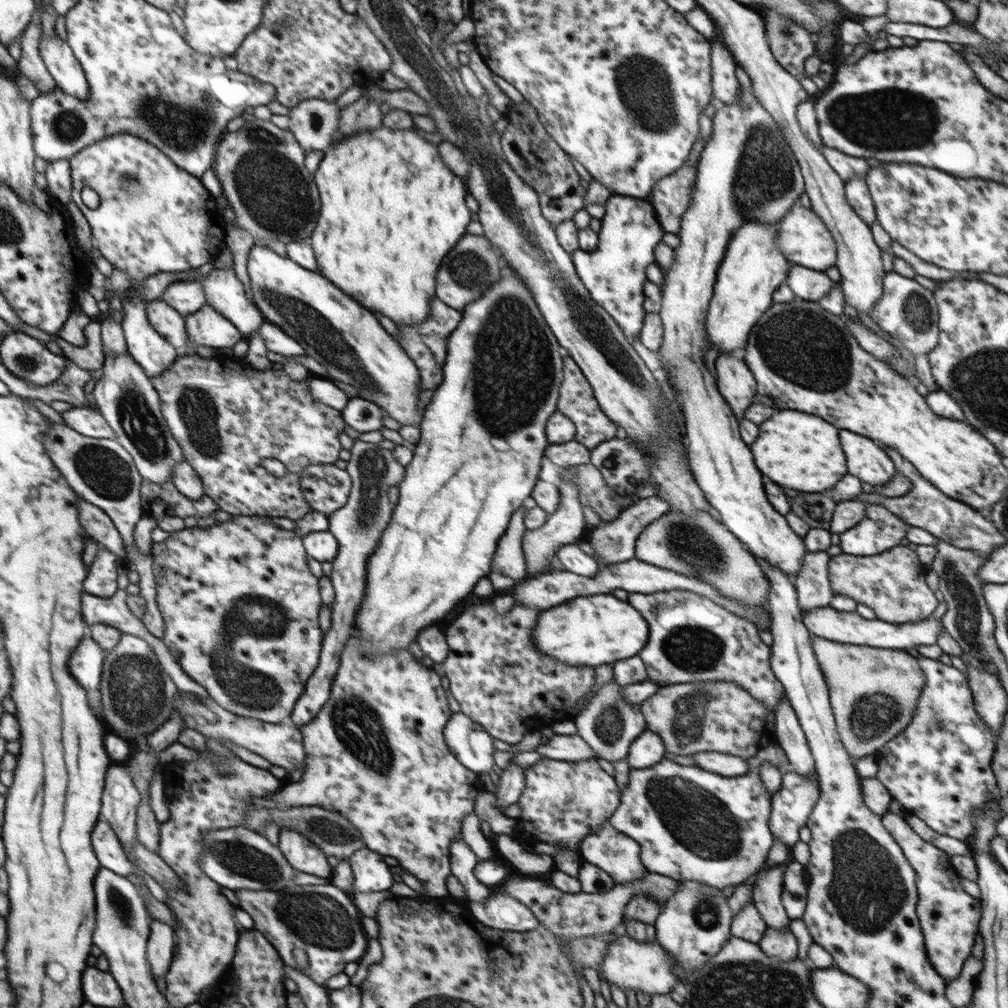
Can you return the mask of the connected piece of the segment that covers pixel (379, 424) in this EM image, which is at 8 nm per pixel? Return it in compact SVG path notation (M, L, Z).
M360 397L349 399L341 410L345 423L356 432L372 432L383 427L382 417L386 413L377 404Z

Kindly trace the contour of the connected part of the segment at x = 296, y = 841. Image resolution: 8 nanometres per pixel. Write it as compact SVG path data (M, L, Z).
M292 829L280 831L278 847L297 872L326 879L332 876L333 868L326 861L327 856L303 834Z

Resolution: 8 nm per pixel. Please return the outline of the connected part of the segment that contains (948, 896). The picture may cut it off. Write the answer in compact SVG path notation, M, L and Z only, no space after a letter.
M888 812L881 816L881 821L917 872L919 899L916 912L925 940L928 961L942 979L947 982L954 980L960 976L966 960L971 956L974 938L979 931L981 900L962 889L959 874L954 870L950 856L918 836L903 816Z

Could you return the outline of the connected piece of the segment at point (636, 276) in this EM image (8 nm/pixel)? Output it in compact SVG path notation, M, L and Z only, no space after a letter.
M614 195L605 203L605 215L599 221L599 241L596 250L576 249L571 253L578 278L598 303L619 324L630 344L641 331L645 314L643 288L646 267L655 262L654 247L665 232L658 222L654 207L648 199Z

